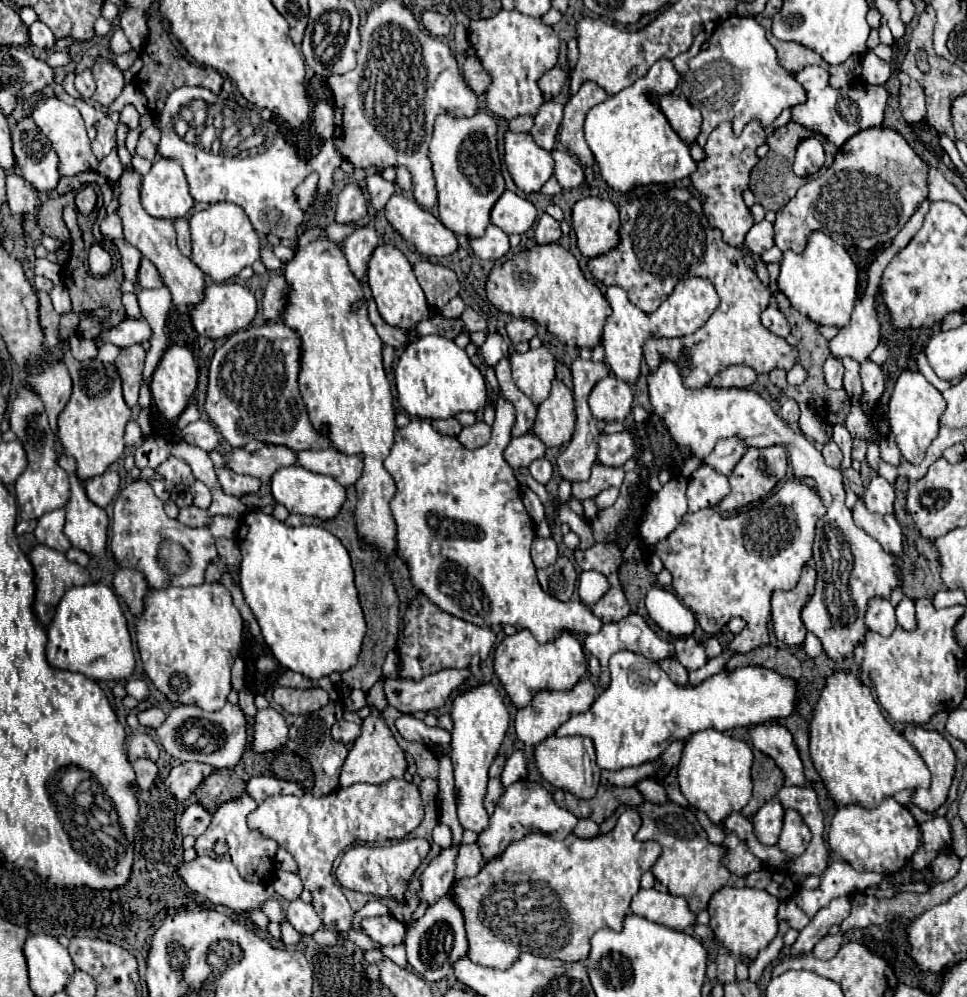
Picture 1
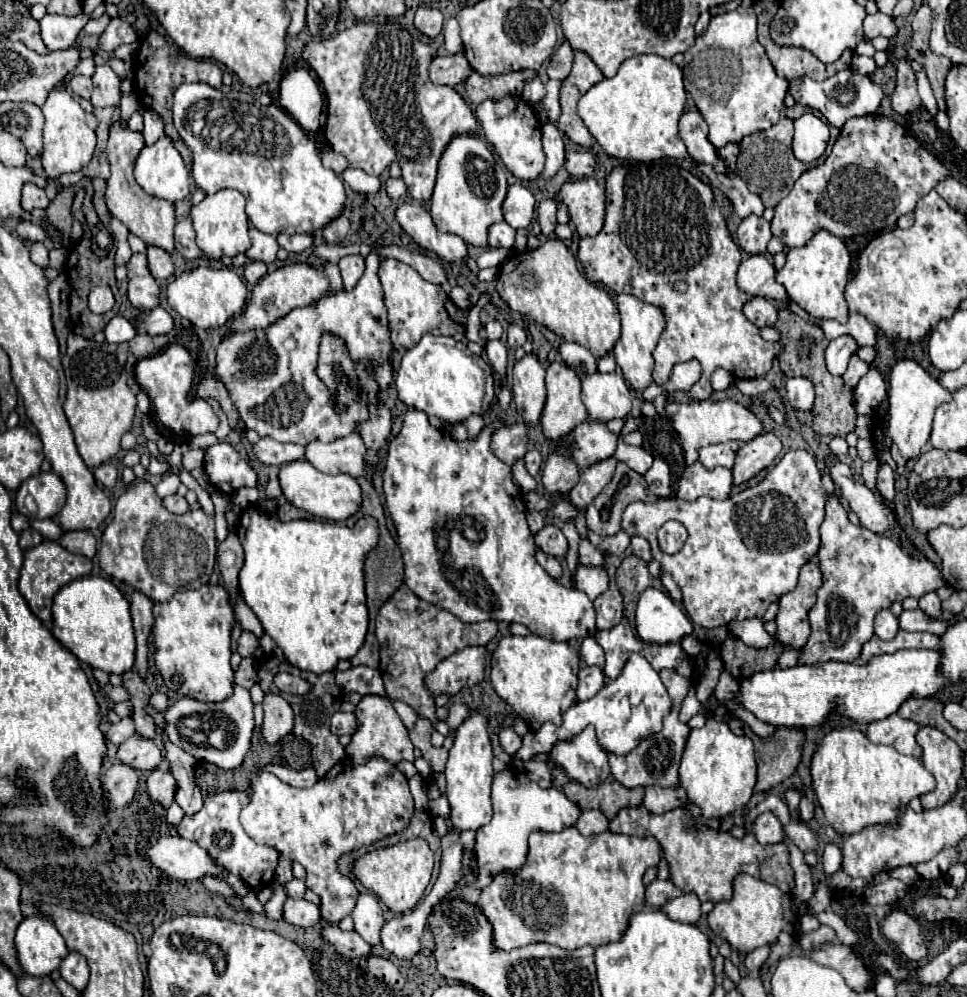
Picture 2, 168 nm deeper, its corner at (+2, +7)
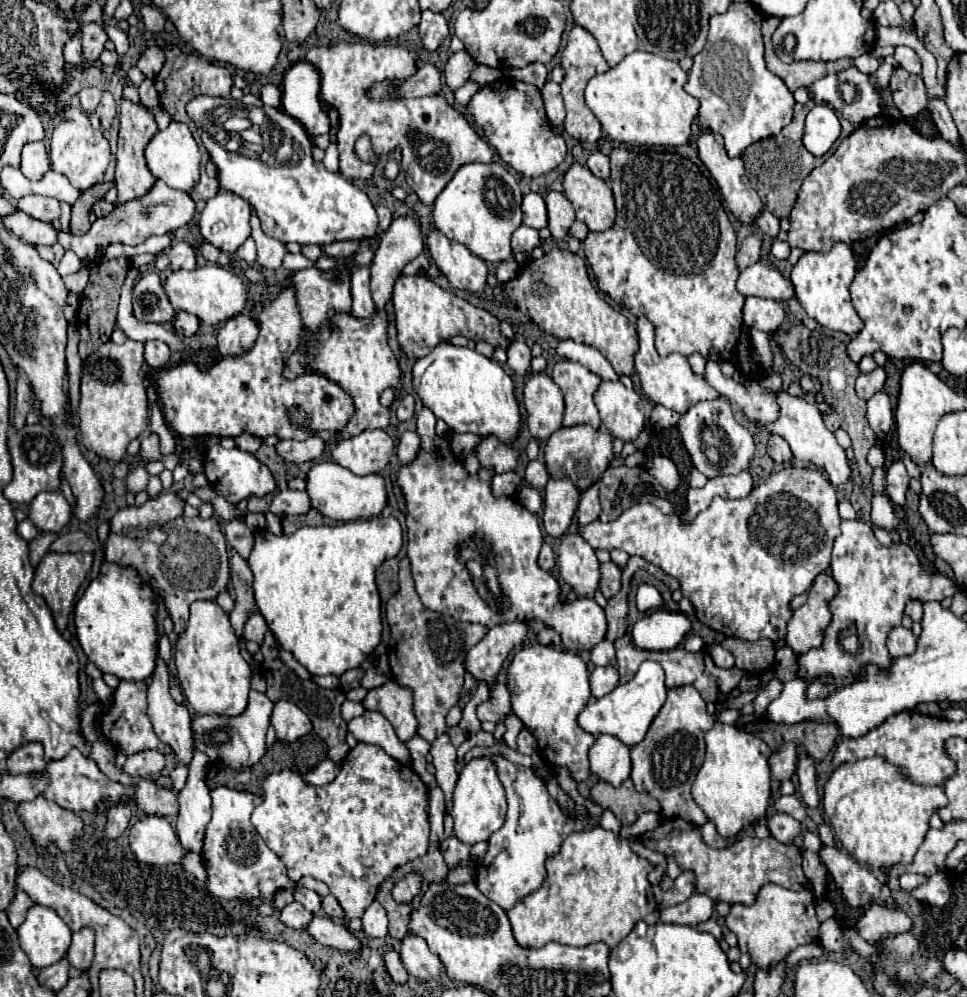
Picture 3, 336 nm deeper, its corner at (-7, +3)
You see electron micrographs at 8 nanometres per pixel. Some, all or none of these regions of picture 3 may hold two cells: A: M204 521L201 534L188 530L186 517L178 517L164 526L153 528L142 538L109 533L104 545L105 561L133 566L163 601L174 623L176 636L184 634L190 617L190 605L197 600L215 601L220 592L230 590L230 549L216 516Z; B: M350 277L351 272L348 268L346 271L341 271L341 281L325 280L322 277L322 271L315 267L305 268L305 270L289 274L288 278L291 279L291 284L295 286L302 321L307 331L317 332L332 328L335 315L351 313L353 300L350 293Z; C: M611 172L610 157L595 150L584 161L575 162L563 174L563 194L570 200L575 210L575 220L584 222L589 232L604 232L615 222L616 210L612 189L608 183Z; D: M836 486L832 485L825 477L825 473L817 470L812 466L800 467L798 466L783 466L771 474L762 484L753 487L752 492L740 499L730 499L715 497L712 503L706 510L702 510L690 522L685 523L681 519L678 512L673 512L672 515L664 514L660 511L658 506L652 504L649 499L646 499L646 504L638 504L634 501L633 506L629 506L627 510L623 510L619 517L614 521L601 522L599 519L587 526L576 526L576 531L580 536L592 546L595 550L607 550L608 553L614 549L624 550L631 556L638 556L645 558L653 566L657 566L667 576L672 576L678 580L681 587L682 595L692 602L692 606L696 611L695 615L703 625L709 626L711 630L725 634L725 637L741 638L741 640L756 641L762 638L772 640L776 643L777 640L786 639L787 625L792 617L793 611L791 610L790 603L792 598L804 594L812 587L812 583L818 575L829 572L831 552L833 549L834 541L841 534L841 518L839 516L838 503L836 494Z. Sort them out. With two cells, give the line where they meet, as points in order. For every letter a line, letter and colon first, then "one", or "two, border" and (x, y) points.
A: one
B: one
C: two, border (584, 161), (592, 173), (607, 182)
D: one

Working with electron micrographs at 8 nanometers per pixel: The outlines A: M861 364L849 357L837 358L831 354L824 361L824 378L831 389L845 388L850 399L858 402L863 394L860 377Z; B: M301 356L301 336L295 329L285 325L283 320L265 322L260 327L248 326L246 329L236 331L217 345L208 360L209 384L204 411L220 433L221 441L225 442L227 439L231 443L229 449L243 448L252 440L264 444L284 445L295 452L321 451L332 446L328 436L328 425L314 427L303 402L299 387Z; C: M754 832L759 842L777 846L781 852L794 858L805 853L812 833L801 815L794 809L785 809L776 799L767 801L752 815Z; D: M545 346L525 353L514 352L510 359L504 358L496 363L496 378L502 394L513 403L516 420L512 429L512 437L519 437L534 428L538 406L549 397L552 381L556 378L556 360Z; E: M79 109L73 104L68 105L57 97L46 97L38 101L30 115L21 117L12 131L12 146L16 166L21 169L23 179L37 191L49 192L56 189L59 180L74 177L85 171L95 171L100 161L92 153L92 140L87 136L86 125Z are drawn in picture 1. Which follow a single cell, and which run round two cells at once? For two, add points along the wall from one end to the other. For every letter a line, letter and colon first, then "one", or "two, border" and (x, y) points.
A: two, border (840, 358), (843, 366), (843, 386)
B: one
C: two, border (785, 809), (781, 827), (777, 845)
D: two, border (509, 359), (512, 381), (537, 406)
E: two, border (30, 115), (34, 123), (48, 138), (58, 158), (57, 170), (62, 177)

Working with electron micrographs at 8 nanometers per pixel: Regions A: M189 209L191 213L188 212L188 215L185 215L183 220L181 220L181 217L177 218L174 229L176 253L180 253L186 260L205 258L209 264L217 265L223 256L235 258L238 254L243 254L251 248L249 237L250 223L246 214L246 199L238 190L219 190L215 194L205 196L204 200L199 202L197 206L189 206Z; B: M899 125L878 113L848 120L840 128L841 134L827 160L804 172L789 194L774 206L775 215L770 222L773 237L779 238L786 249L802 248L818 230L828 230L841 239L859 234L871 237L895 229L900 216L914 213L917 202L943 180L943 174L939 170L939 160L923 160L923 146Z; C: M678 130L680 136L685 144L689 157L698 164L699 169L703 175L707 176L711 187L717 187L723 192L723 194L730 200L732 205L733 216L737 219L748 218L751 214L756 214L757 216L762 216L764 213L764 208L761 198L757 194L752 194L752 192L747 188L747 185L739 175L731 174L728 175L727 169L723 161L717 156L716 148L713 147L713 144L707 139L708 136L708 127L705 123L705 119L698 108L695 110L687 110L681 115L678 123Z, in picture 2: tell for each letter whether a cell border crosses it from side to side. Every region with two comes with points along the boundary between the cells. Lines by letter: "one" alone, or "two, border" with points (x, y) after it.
A: two, border (188, 215), (194, 229), (195, 243), (202, 257)
B: one
C: two, border (698, 164), (700, 162), (709, 163), (717, 171), (725, 173)

